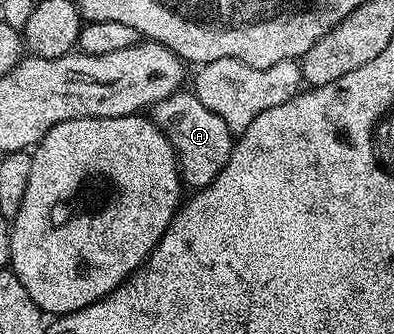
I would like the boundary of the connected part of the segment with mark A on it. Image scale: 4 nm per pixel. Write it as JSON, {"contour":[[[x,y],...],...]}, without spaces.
{"contour":[[[179,89],[173,96],[161,100],[153,108],[153,120],[165,132],[169,144],[175,149],[175,157],[179,160],[179,173],[186,185],[191,188],[202,188],[213,184],[225,168],[231,155],[233,135],[231,130],[217,116],[217,112],[209,112],[201,100],[197,100],[194,92]]]}

